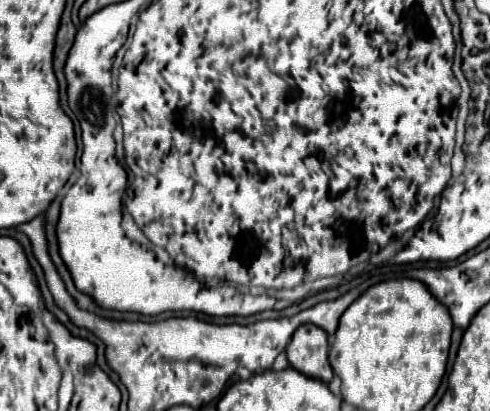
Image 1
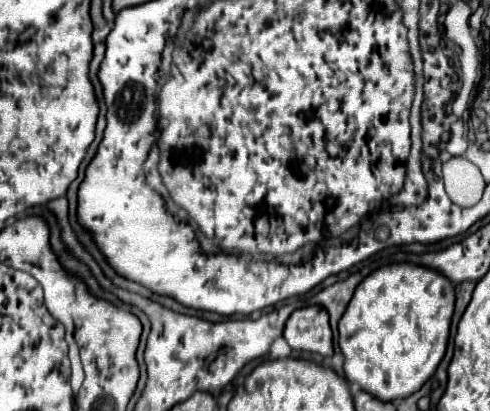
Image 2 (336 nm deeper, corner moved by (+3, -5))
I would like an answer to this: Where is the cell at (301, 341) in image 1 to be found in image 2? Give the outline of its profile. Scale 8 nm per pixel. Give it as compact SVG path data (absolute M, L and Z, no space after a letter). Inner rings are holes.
M319 305L297 309L285 323L285 341L293 351L311 351L323 357L333 355L333 337L327 309Z

